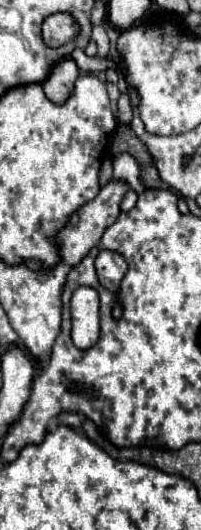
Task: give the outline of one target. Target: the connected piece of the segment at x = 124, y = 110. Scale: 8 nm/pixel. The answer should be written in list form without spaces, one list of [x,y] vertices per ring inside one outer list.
[[[121,95],[117,101],[117,121],[119,125],[125,125],[131,121],[131,103],[127,95]]]

